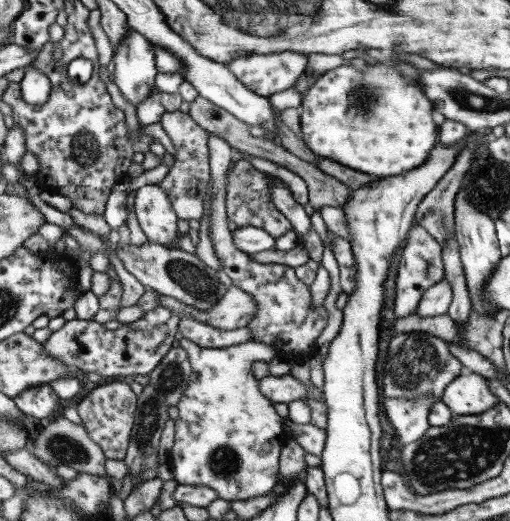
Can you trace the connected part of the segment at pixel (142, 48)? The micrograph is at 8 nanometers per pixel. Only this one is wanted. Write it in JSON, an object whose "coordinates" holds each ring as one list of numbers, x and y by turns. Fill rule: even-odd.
{"coordinates":[[129,29,112,52,113,84,134,108,149,97,156,75,154,46]]}

